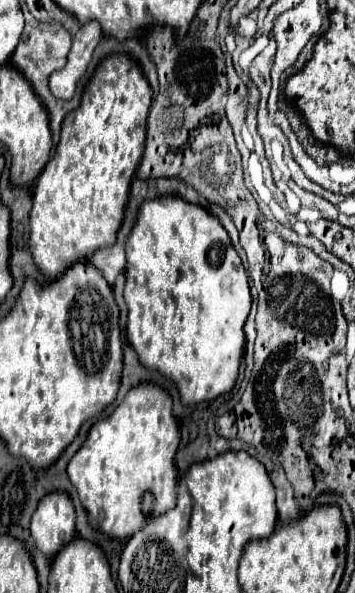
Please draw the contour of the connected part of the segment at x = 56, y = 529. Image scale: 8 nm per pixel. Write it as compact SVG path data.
M62 491L48 493L40 499L36 513L30 521L30 535L34 545L52 559L64 545L74 539L74 505Z

